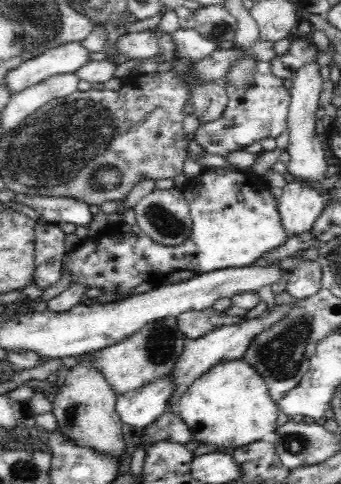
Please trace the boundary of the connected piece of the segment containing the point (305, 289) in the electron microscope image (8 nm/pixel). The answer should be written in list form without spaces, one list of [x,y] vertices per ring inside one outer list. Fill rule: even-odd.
[[[304,260],[289,274],[285,290],[295,299],[303,300],[321,288],[321,279],[321,265]]]

